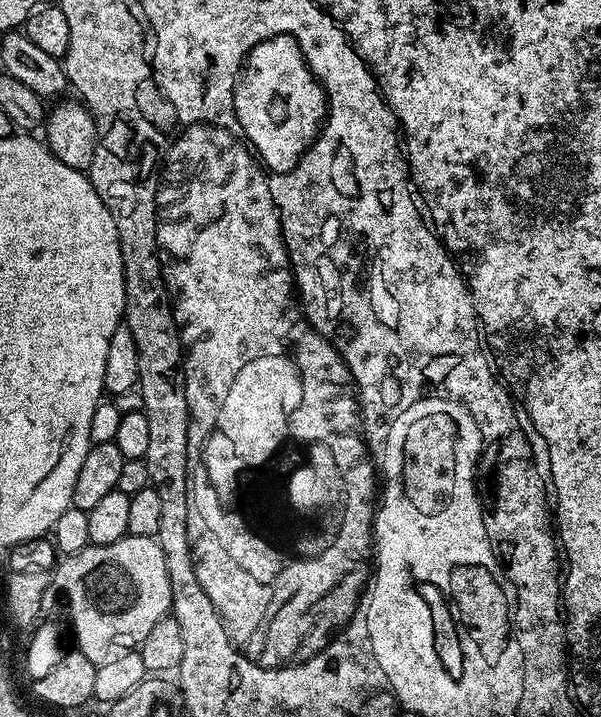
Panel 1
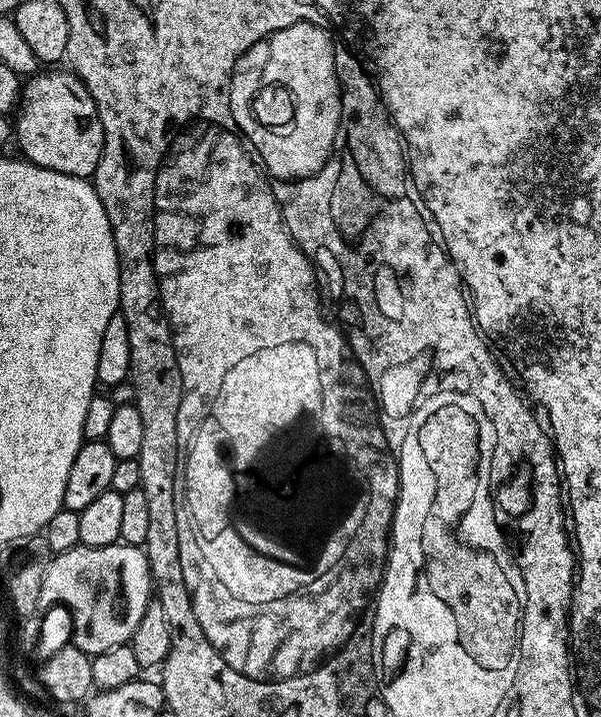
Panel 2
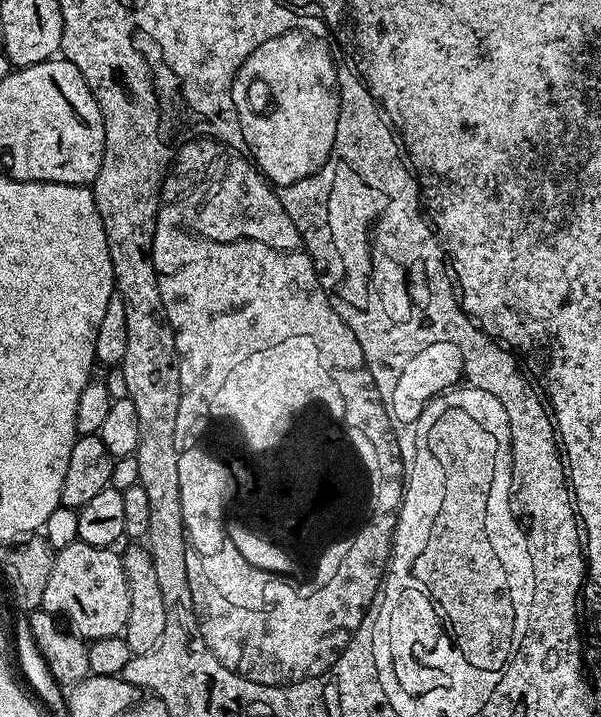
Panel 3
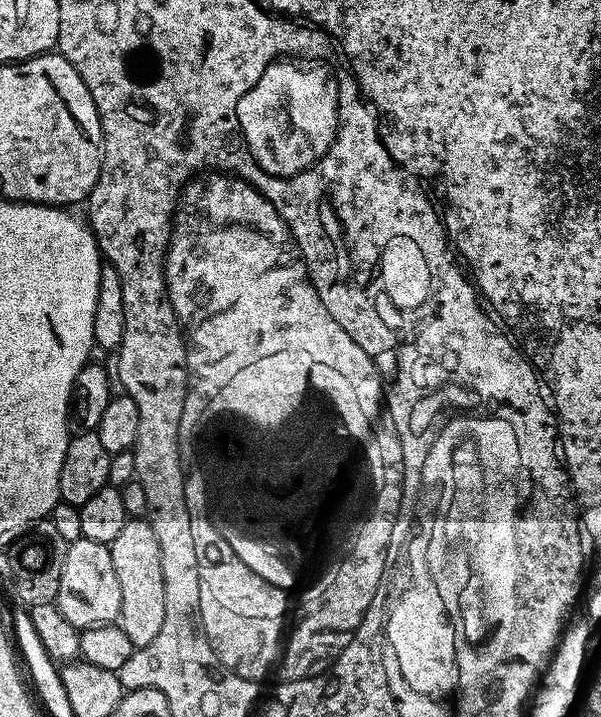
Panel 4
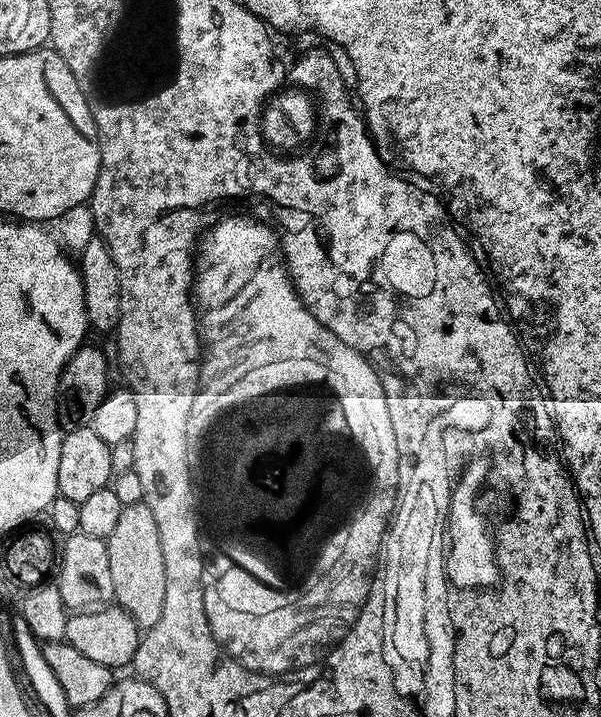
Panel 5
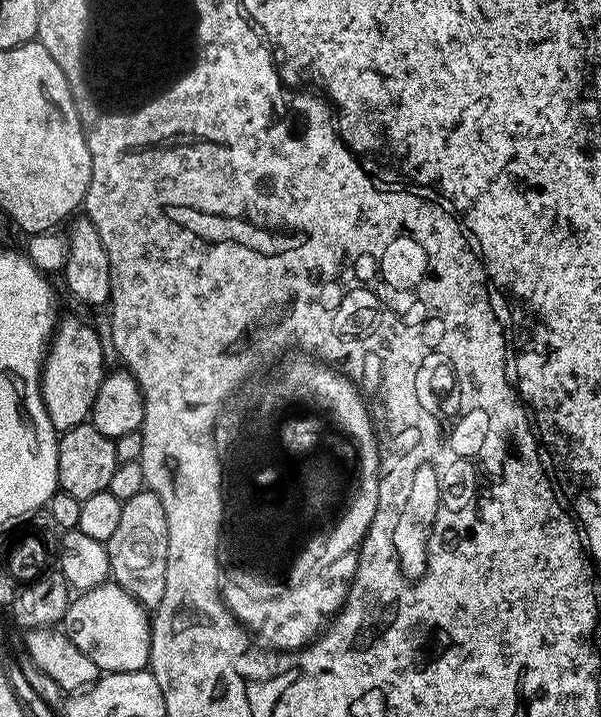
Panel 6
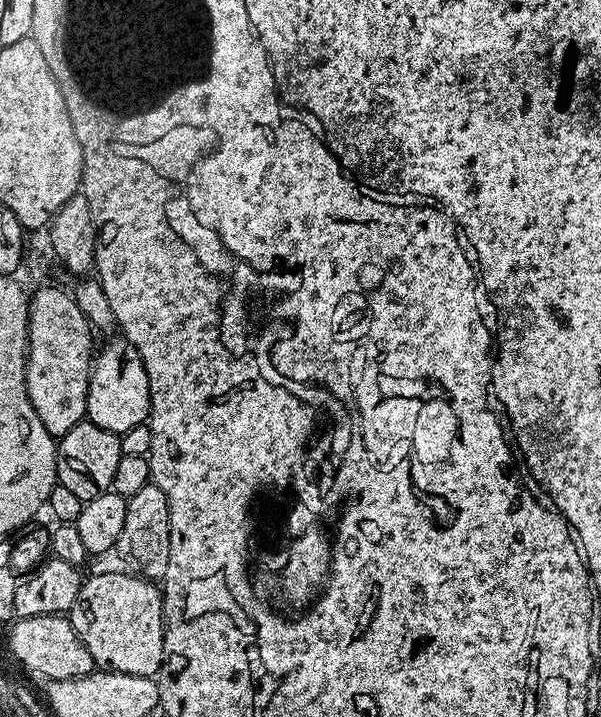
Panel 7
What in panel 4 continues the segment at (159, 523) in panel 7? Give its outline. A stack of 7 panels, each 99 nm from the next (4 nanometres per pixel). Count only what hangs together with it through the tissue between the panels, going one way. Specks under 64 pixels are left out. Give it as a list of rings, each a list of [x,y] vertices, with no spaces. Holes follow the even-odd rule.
[[[130,518],[122,526],[118,538],[108,545],[110,562],[114,562],[114,574],[118,578],[118,590],[122,590],[122,606],[118,617],[118,627],[126,638],[130,638],[133,649],[150,646],[162,618],[166,615],[166,590],[162,578],[162,558],[158,550],[158,538],[144,518]]]

